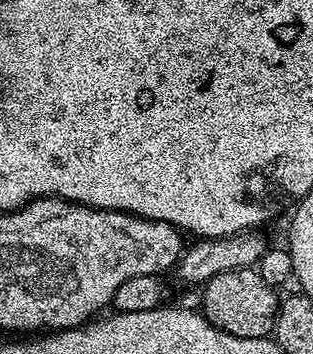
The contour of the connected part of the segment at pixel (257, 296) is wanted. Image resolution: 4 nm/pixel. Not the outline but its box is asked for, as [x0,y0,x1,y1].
[200,269,279,338]

